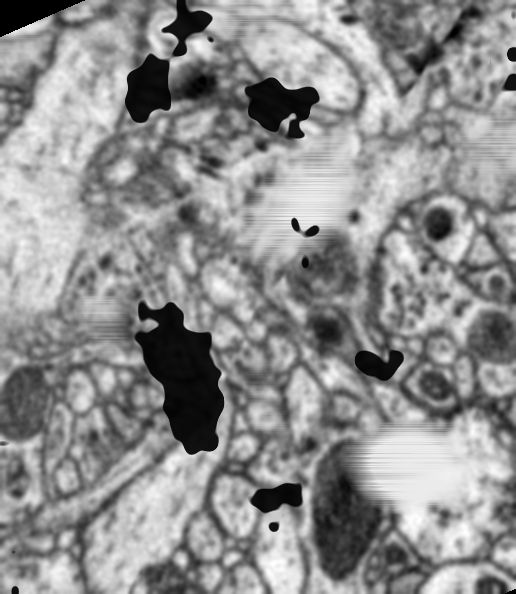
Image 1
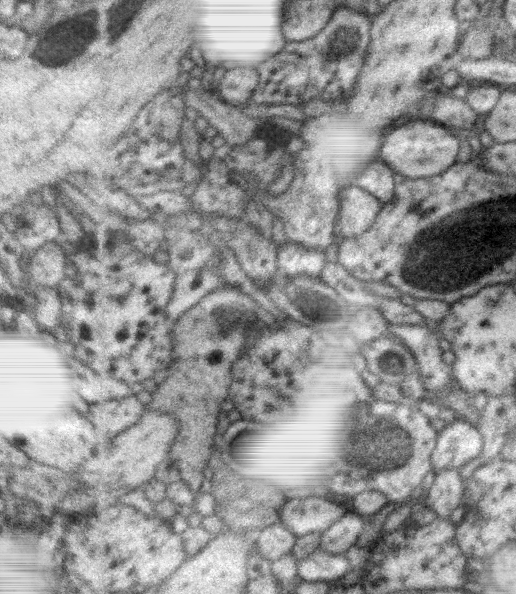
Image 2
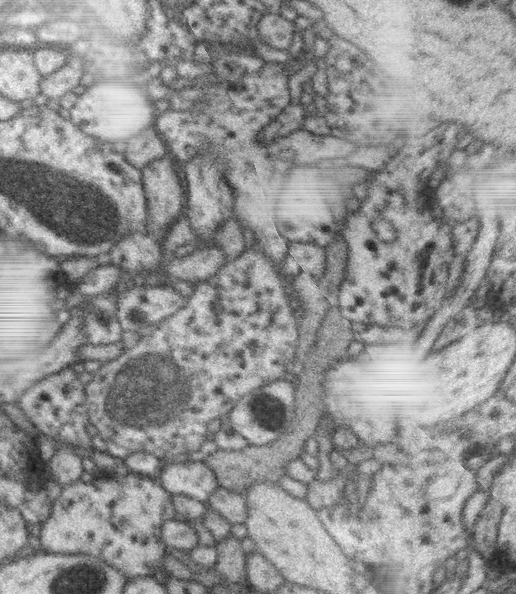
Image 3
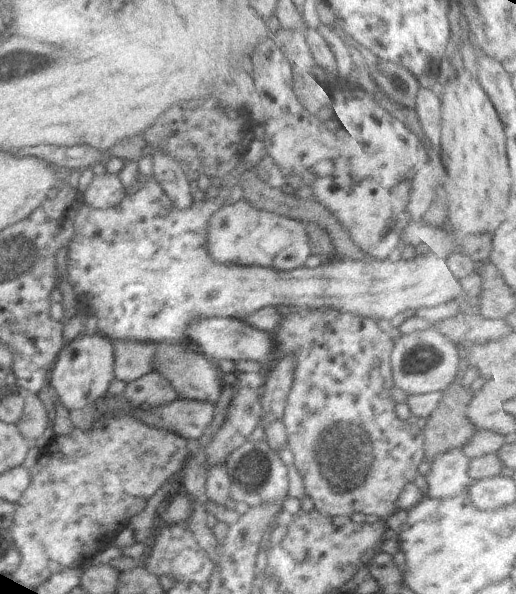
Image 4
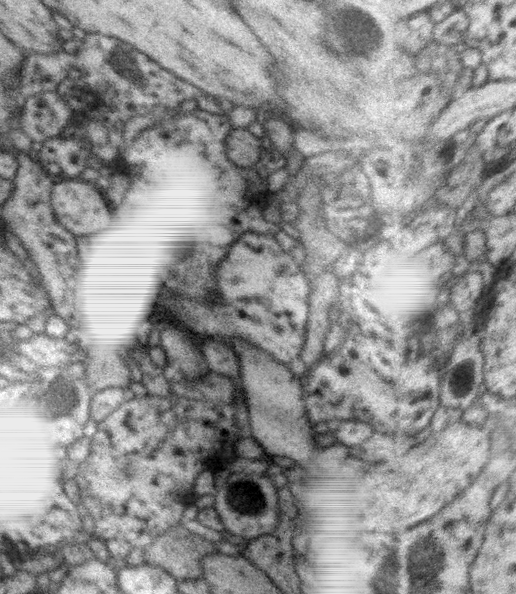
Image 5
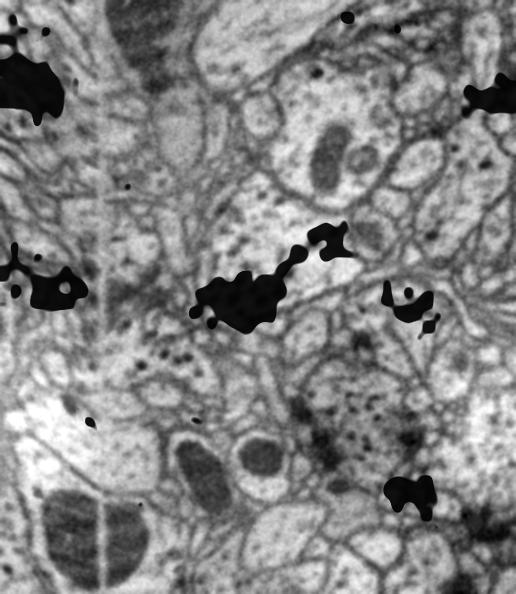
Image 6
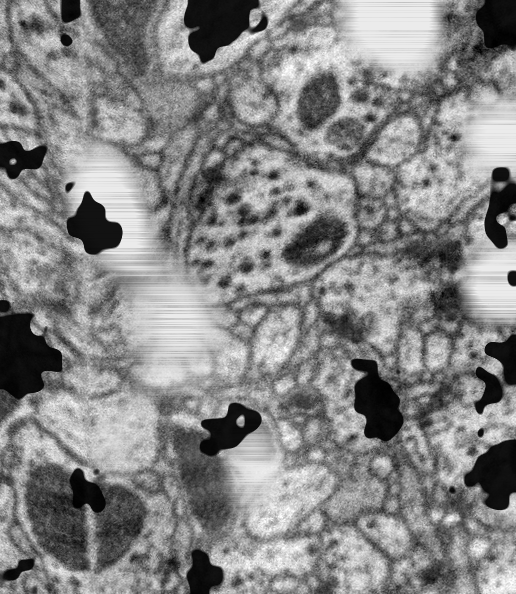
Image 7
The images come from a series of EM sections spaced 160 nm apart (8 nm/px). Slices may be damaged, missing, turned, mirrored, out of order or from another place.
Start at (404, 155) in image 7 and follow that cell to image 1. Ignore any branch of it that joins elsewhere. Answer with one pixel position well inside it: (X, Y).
(235, 500)

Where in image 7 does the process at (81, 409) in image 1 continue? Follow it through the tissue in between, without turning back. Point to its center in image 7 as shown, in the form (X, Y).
(251, 102)

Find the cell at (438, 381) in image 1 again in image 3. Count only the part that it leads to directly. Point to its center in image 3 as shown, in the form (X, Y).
(140, 305)

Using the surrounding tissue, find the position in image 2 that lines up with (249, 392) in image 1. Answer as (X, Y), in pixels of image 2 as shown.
(325, 200)

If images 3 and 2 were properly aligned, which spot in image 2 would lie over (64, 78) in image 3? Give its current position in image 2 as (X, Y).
(467, 121)

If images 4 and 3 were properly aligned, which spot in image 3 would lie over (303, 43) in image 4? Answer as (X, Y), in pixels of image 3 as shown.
(467, 181)

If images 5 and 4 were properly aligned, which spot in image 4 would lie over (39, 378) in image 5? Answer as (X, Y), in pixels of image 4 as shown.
(217, 488)

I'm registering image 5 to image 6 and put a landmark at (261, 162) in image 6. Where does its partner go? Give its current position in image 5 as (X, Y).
(236, 206)

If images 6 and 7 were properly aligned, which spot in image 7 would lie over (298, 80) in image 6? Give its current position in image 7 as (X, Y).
(277, 54)

